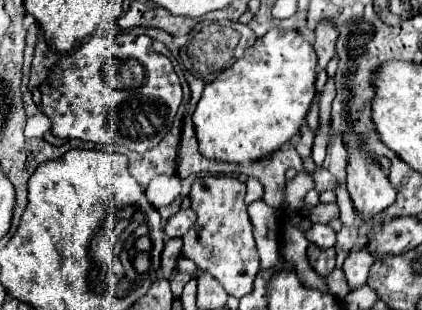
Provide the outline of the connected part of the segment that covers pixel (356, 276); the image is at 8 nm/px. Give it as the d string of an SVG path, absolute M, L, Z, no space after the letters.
M360 247L358 251L352 251L346 261L344 261L344 277L348 281L348 287L354 291L358 287L362 287L366 283L366 277L368 277L368 271L370 271L370 265L374 263L376 259L370 257L368 249L366 247Z

